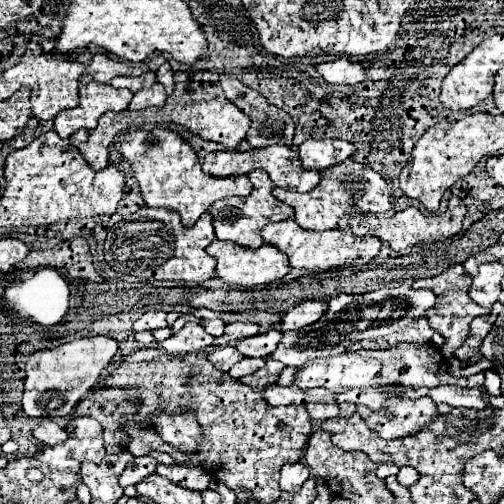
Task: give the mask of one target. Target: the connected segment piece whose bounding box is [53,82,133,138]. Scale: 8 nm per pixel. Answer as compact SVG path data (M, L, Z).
M83 84L79 88L79 106L73 110L63 110L55 116L55 132L61 138L67 138L81 128L93 130L101 114L105 114L107 110L125 110L131 98L133 94L129 90L117 90L111 84Z

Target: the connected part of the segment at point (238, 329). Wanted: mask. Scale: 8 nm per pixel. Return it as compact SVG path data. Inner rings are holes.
M233 322L233 324L225 326L225 334L221 338L215 338L215 346L227 346L227 344L233 344L233 342L237 342L241 338L253 336L253 334L259 334L259 326L257 324Z

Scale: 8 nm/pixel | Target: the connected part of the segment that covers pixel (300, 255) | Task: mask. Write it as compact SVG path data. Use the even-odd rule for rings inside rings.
M285 220L285 222L277 222L277 224L267 224L261 230L261 236L267 244L277 246L279 250L283 250L289 256L289 264L293 268L309 268L309 270L331 270L343 264L349 264L349 260L353 258L361 258L363 262L371 262L375 256L363 256L363 242L367 242L365 236L355 236L349 230L327 230L327 232L311 232L311 230L303 230L301 226L295 224L295 220Z

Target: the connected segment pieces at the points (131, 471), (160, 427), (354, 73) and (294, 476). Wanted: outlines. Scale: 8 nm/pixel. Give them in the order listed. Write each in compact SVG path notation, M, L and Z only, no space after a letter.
M141 456L141 458L133 458L133 462L127 464L125 472L119 476L119 484L125 486L135 486L139 480L143 480L145 476L153 474L157 468L157 460L151 456Z
M155 412L151 416L157 416L157 432L159 436L169 442L171 446L193 452L201 442L201 426L195 420L193 412L183 414L169 414L169 412Z
M339 56L331 62L323 62L317 66L317 70L331 84L359 84L365 80L365 68L345 56Z
M303 462L285 464L281 468L281 490L297 492L309 476L311 476L311 470L307 468L307 464L303 464Z

